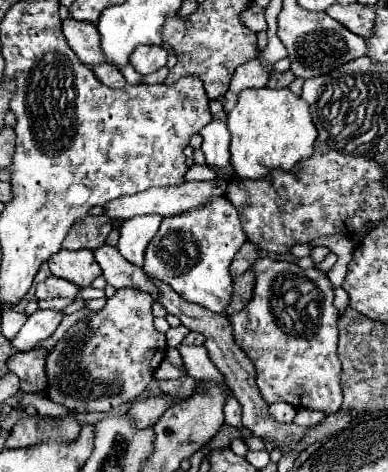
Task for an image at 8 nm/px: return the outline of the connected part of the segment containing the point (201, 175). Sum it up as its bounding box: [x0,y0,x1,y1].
[187,165,217,181]

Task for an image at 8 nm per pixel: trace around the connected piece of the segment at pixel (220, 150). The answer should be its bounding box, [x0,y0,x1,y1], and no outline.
[201,121,233,173]

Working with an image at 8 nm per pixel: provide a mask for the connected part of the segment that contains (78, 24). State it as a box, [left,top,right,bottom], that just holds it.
[63,17,103,65]

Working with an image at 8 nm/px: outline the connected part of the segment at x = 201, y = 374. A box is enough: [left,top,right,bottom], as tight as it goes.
[177,345,225,385]

